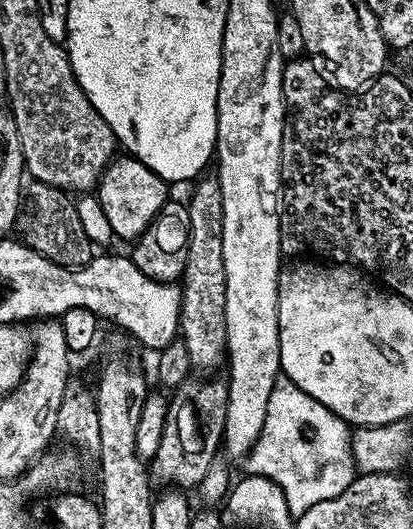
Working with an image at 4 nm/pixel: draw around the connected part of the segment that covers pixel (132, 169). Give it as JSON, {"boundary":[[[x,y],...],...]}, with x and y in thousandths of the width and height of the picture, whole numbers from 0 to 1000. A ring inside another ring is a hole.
{"boundary":[[[281,297],[254,318],[240,336],[235,371],[245,395],[252,397],[254,412],[271,427],[271,440],[291,452],[324,456],[385,406],[385,397],[409,380],[409,348],[392,338],[370,319],[361,319],[337,301],[324,297]]]}

